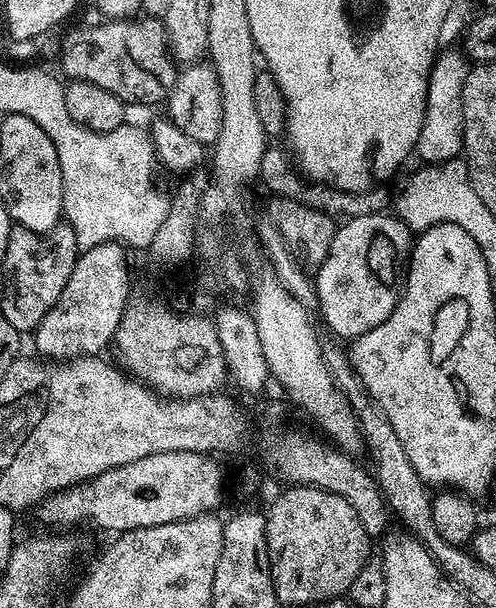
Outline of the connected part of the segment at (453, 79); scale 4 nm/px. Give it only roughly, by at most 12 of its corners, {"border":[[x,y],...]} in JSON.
{"border":[[463,54],[433,63],[415,154],[445,163],[464,150]]}

